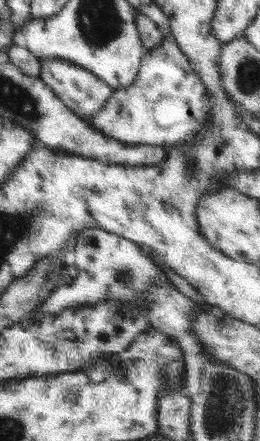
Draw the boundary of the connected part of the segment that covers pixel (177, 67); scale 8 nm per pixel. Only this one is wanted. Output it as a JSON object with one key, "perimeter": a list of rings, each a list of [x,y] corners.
{"perimeter":[[[165,35],[163,43],[145,52],[131,85],[113,95],[99,112],[85,118],[87,125],[105,137],[113,137],[133,145],[181,145],[193,143],[195,135],[203,131],[211,117],[211,100],[207,86],[191,68],[187,56],[181,52],[172,37]]]}

